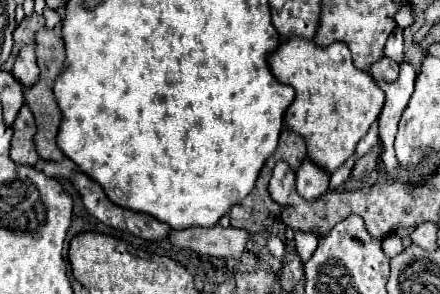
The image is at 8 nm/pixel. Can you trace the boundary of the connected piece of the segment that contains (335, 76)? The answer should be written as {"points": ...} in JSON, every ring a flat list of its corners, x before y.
{"points":[[286,38,276,52,270,54,272,74,296,90,292,104,284,112,284,122,306,140,308,158,324,172,332,174,356,150,356,144,366,136,370,124,378,120,384,108,384,92,374,84,368,72,352,64,350,50,342,42,318,46,302,38]]}

